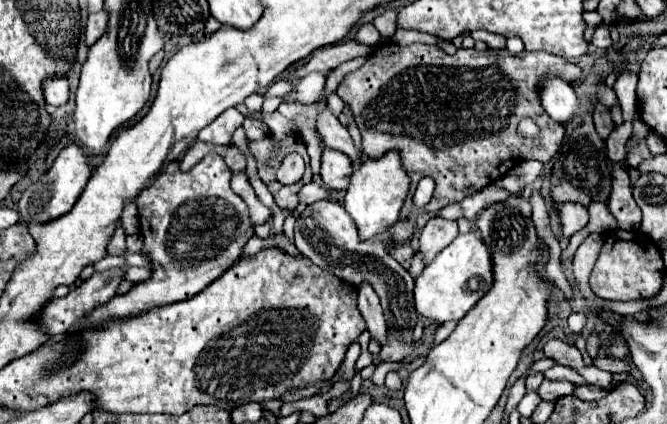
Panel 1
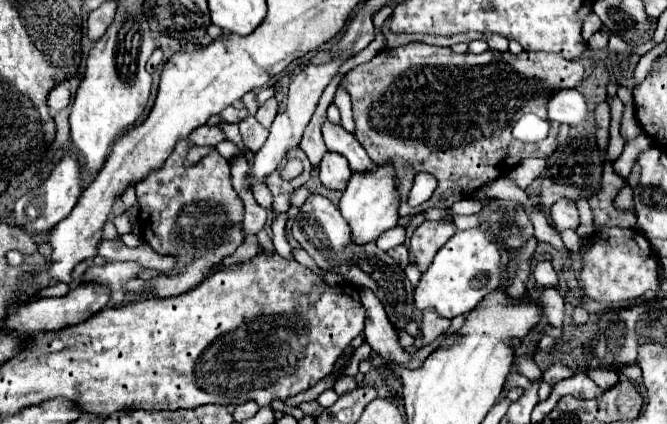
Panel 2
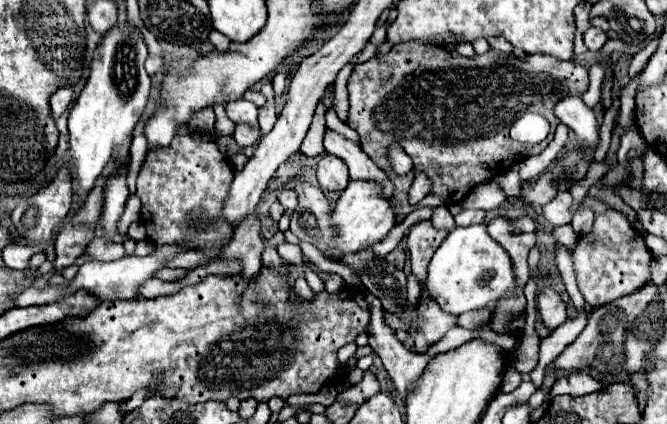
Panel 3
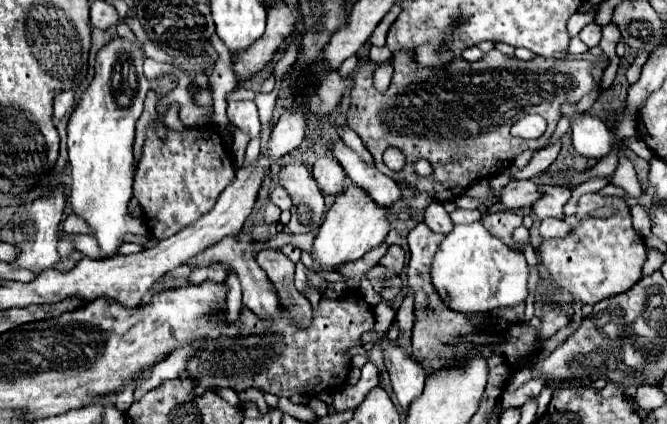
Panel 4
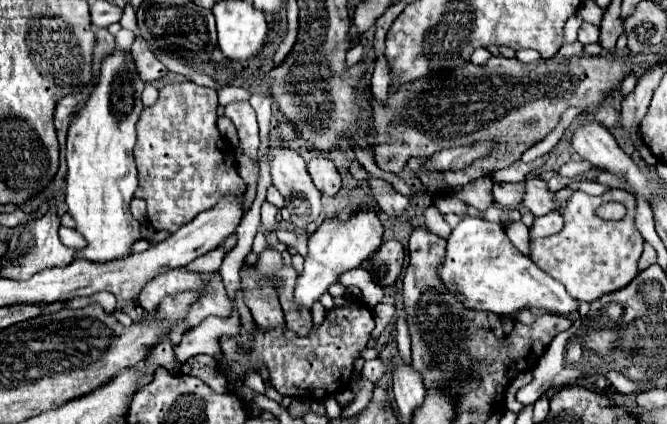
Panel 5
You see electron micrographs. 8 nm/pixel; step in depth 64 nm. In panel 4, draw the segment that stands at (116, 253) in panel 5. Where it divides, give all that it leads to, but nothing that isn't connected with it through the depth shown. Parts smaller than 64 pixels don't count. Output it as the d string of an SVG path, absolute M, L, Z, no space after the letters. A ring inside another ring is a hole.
M114 38L108 46L104 46L96 56L96 76L90 88L84 92L80 104L72 112L68 122L68 160L72 172L70 184L70 206L76 216L80 216L90 228L90 236L98 240L102 258L118 254L124 244L124 234L146 235L148 227L143 219L128 214L128 204L132 198L134 186L134 126L142 114L142 104L146 98L150 84L142 74L142 52L136 42Z

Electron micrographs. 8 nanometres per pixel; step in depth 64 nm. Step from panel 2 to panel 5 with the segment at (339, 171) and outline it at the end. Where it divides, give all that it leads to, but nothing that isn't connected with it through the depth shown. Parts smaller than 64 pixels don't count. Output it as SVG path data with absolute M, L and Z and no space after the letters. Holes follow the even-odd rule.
M312 158L308 162L308 174L310 174L314 186L324 196L336 196L338 190L342 188L342 176L338 174L334 162L328 158Z

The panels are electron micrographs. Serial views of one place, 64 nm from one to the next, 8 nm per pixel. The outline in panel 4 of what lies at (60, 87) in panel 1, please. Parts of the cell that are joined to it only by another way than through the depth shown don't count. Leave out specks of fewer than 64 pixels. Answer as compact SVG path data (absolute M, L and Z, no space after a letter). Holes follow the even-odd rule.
M60 92L54 98L54 120L60 120L72 108L74 108L74 94L72 92Z

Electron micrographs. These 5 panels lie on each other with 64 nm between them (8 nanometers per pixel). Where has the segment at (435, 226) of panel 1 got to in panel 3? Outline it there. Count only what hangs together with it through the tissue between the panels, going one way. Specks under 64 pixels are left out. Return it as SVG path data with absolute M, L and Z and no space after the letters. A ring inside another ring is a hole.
M418 222L410 228L410 234L406 238L410 248L410 268L412 276L418 278L422 292L426 286L426 268L446 234L446 230L436 230L430 222Z

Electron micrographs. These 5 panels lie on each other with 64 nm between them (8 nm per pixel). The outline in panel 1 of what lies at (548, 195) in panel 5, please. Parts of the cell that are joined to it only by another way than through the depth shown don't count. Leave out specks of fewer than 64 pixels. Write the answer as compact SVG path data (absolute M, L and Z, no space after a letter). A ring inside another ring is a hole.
M562 202L562 204L558 204L556 212L558 212L560 228L566 236L572 236L574 232L582 230L588 224L586 206L580 206L580 204L574 204L574 202Z

